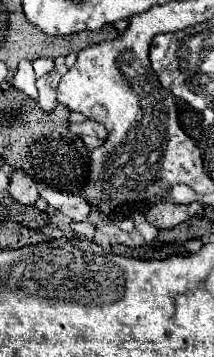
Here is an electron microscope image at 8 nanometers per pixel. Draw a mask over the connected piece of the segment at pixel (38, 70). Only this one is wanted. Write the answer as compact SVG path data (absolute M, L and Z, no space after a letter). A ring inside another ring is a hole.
M35 59L33 69L35 69L35 75L41 77L41 75L45 75L45 73L55 69L55 61L53 59Z

